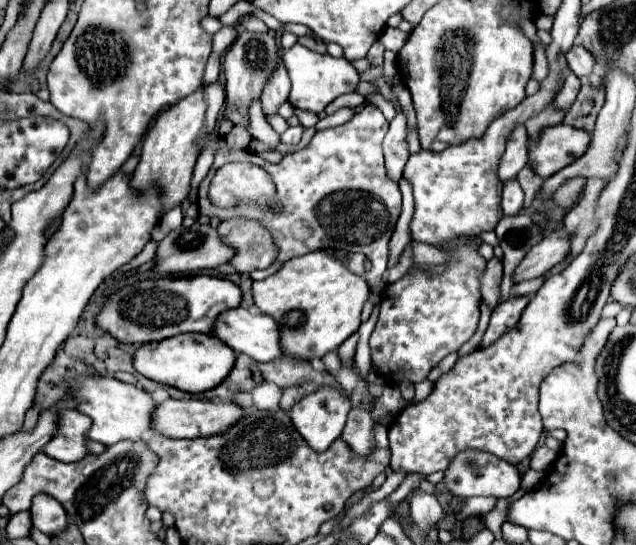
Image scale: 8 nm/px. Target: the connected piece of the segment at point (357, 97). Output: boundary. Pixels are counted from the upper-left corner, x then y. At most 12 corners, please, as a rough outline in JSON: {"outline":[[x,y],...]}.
{"outline":[[358,92],[342,94],[326,106],[326,114],[366,102]]}

